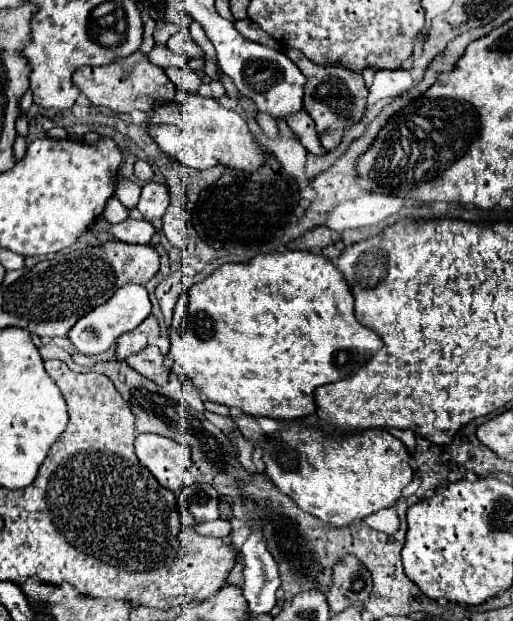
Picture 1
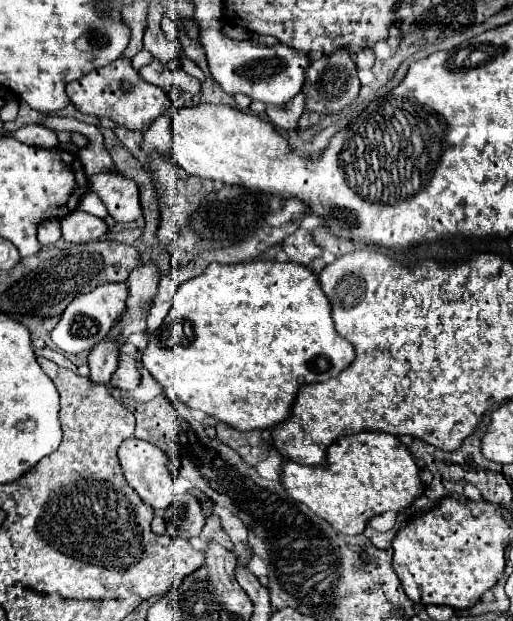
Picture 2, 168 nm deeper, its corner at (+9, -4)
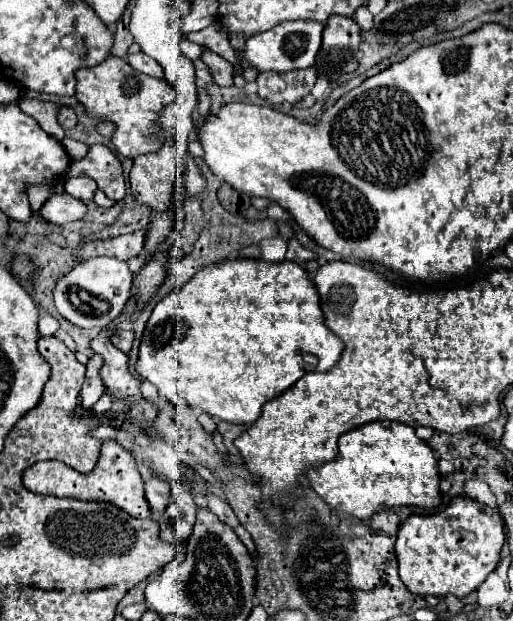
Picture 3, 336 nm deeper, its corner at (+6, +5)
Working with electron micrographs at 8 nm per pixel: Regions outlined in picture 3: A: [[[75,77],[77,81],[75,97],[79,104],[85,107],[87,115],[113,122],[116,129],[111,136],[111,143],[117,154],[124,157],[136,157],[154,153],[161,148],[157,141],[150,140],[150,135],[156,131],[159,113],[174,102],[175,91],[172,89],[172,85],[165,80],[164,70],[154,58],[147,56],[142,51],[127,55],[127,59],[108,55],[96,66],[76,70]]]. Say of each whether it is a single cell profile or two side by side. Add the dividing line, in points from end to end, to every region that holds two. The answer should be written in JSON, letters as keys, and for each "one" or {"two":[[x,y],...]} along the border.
{"A":{"two":[[127,59],[126,61],[134,69],[144,74],[164,79]]}}

